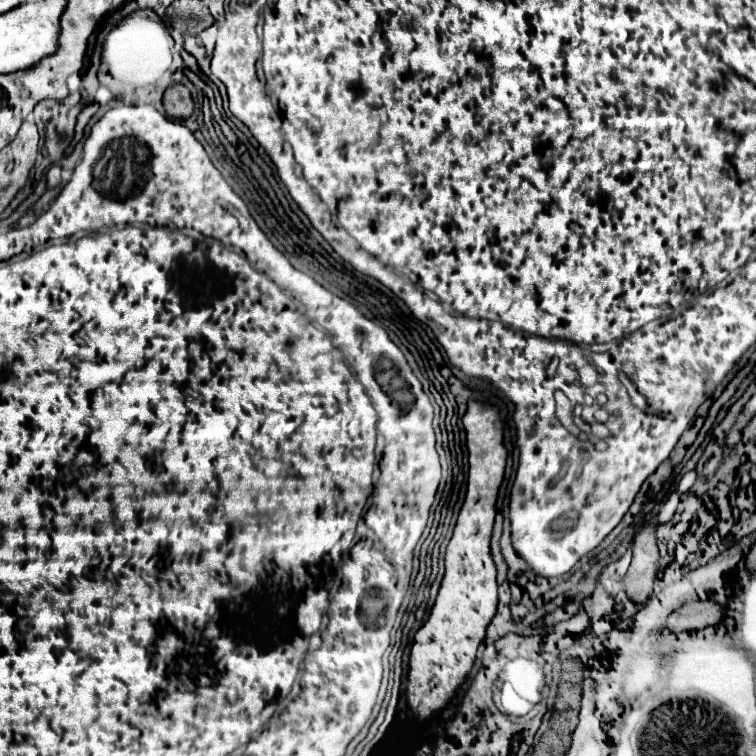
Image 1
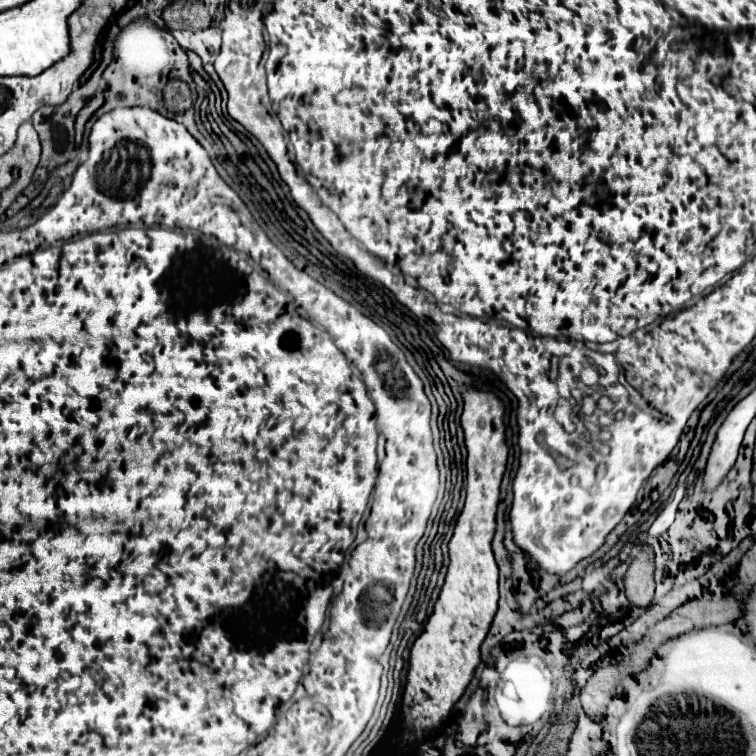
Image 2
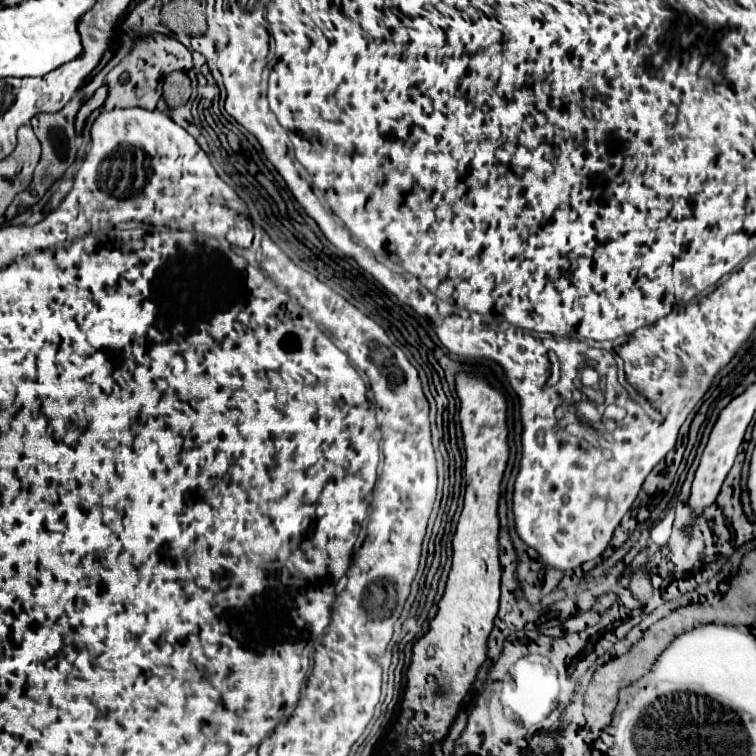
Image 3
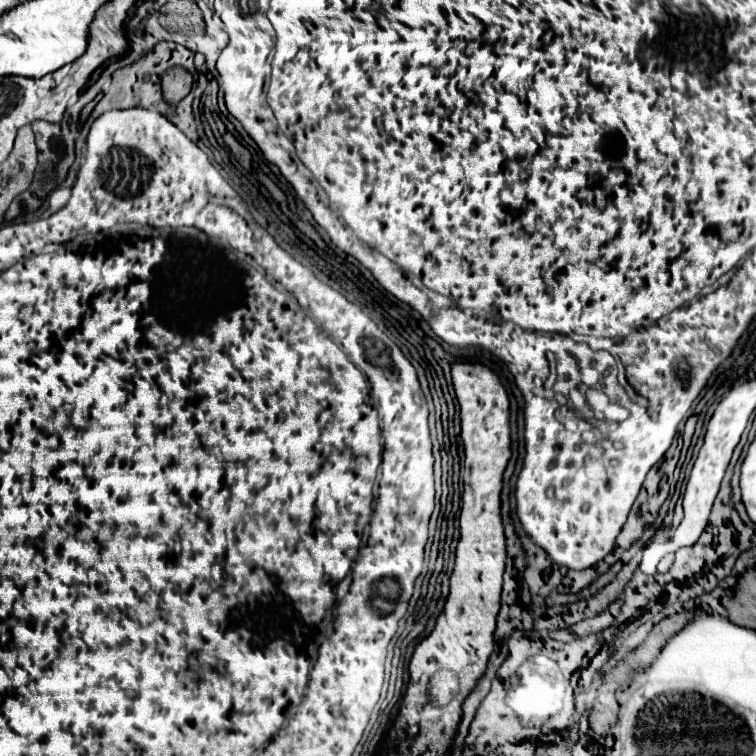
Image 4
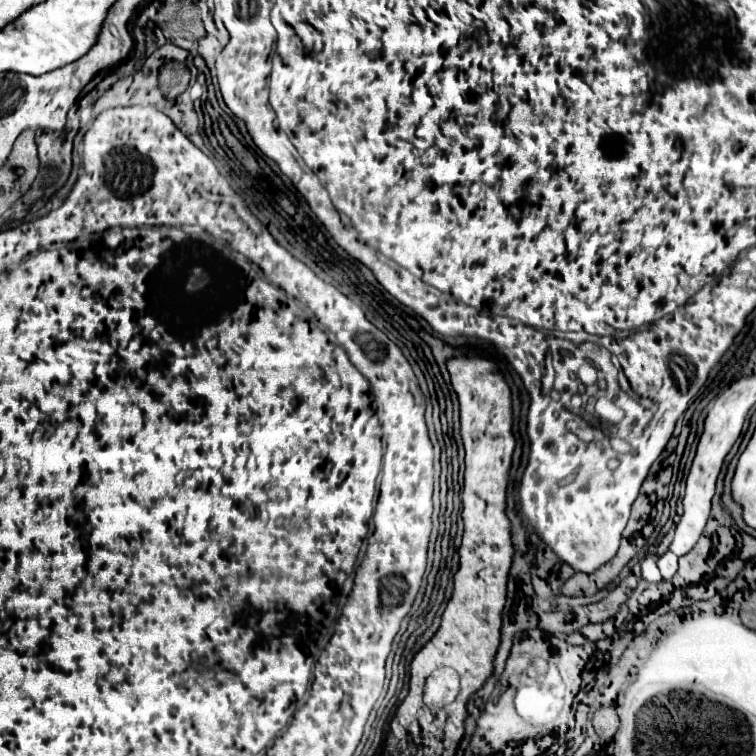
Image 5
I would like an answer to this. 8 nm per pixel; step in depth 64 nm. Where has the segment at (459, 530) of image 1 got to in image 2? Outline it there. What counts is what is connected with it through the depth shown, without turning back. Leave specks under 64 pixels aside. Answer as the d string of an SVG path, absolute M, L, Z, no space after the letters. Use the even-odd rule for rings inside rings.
M466 390L462 428L467 448L466 504L458 516L454 536L448 544L450 564L434 612L410 650L408 682L402 696L402 724L422 738L426 730L438 728L464 694L472 672L480 662L480 644L498 608L498 566L490 548L500 482L506 470L508 448L504 442L504 404L488 392Z

